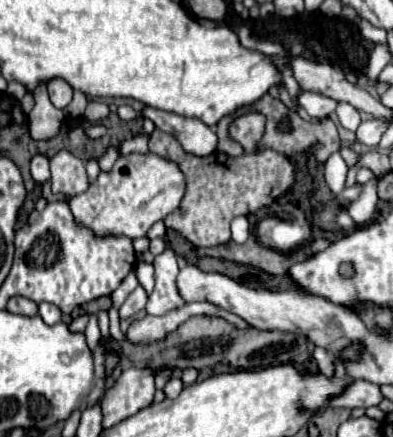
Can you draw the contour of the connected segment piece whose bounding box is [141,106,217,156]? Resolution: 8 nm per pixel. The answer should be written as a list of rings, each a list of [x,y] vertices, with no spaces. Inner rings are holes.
[[[149,106],[141,114],[143,118],[149,118],[159,130],[173,134],[181,142],[185,152],[191,152],[195,156],[209,156],[217,148],[215,132],[197,118],[179,116],[179,114],[149,108]]]

